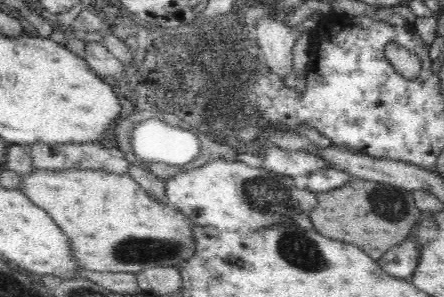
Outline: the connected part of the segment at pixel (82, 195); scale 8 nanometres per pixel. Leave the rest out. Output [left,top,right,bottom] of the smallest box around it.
[22,170,197,275]

